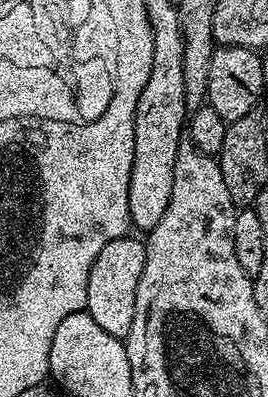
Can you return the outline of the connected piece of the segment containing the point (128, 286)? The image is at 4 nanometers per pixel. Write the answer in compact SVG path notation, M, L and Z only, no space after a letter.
M129 234L122 238L114 238L114 242L106 242L106 247L94 258L94 266L90 266L90 282L86 286L86 309L90 318L106 330L106 334L114 334L121 338L127 336L130 322L134 322L134 298L138 294L138 278L142 278L142 266L146 266L145 241L135 240Z

